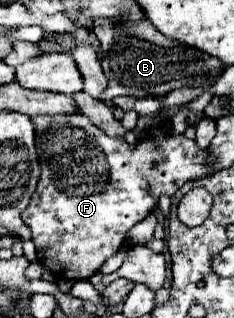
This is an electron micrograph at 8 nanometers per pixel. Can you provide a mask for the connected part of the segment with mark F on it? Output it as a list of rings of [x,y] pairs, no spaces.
[[[83,114],[35,116],[35,118],[33,118],[33,126],[35,126],[35,144],[37,144],[39,164],[41,164],[41,180],[39,180],[39,184],[37,184],[35,194],[31,196],[29,206],[25,208],[23,220],[25,220],[25,224],[27,224],[27,226],[31,228],[31,232],[33,232],[33,244],[35,244],[35,248],[37,248],[39,262],[41,262],[43,266],[47,266],[57,280],[67,280],[67,278],[69,278],[69,280],[87,280],[87,278],[91,278],[91,276],[101,268],[101,264],[103,264],[107,258],[111,258],[113,254],[119,252],[119,248],[121,248],[121,244],[123,244],[123,240],[125,240],[125,234],[127,234],[137,222],[141,222],[141,220],[155,208],[155,204],[157,204],[157,200],[159,200],[159,196],[161,196],[163,192],[169,194],[169,196],[173,196],[185,182],[189,182],[189,180],[201,180],[201,178],[213,174],[211,166],[207,164],[207,162],[209,162],[209,154],[207,154],[205,150],[201,150],[201,148],[195,144],[195,140],[189,140],[189,138],[185,138],[185,136],[169,136],[169,134],[167,134],[167,126],[155,126],[155,128],[151,128],[149,134],[147,134],[147,138],[141,140],[135,148],[131,148],[131,146],[129,146],[125,140],[121,140],[121,138],[109,138],[101,128],[97,128],[97,126],[95,126],[87,116],[83,116]]]

